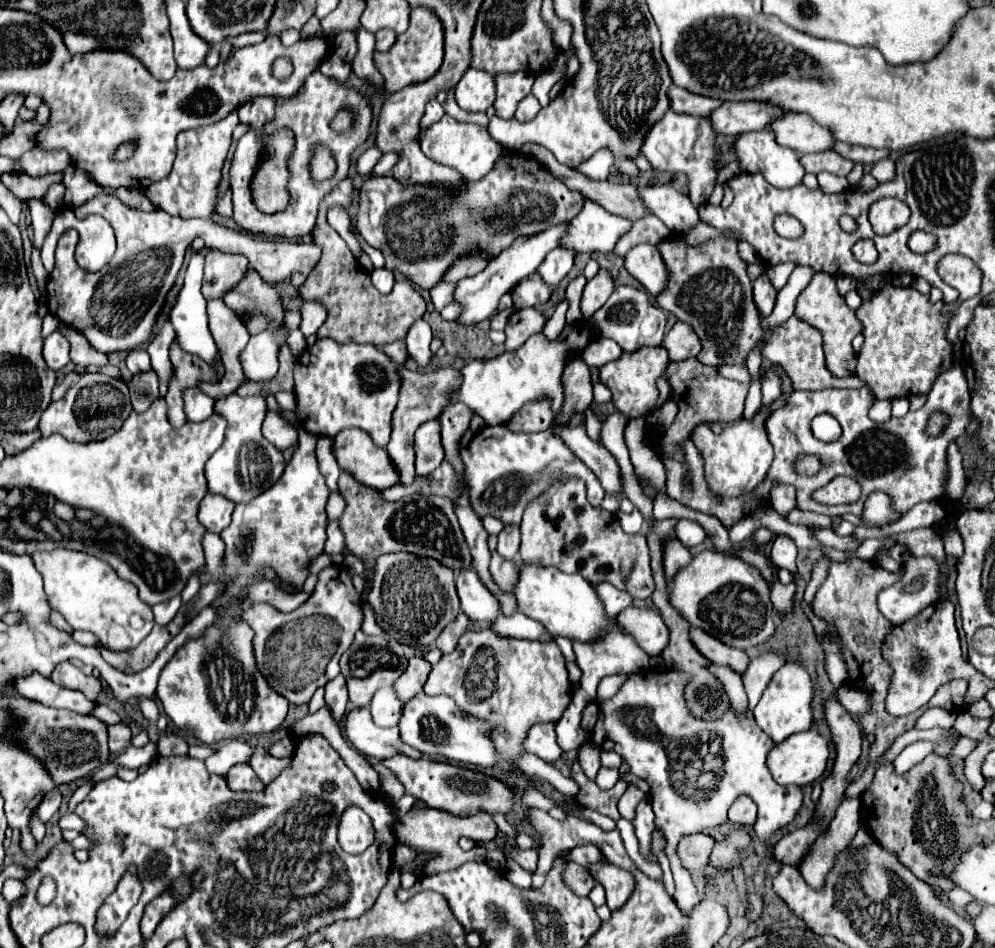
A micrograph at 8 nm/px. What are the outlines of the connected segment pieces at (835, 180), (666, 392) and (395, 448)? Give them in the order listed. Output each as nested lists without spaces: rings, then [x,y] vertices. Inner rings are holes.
[[[822,172],[817,175],[820,189],[825,193],[840,193],[850,188],[846,177],[840,177],[828,172]]]
[[[660,375],[658,379],[658,391],[660,391],[660,397],[658,397],[658,407],[654,407],[654,411],[658,411],[662,407],[662,403],[666,403],[670,399],[670,383],[666,379],[666,375]]]
[[[402,367],[400,371],[402,375],[402,389],[400,389],[400,401],[398,407],[394,411],[394,419],[392,419],[392,439],[386,447],[390,461],[394,463],[400,483],[402,487],[412,485],[416,479],[416,469],[414,469],[414,431],[418,429],[418,425],[422,425],[428,419],[434,419],[434,413],[442,411],[442,407],[446,407],[446,395],[452,395],[454,391],[458,391],[458,383],[462,383],[462,375],[458,369],[438,369],[432,373],[414,373],[408,371],[406,367]]]

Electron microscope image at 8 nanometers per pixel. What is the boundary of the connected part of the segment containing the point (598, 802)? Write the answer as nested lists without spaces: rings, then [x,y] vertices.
[[[578,759],[572,763],[572,773],[570,777],[578,783],[580,791],[576,795],[576,801],[586,807],[586,809],[592,809],[592,811],[600,811],[602,815],[608,815],[608,817],[620,817],[618,809],[616,809],[616,803],[618,799],[622,797],[622,793],[626,791],[626,783],[620,779],[612,789],[608,791],[602,791],[598,789],[598,785],[588,779],[578,763]]]

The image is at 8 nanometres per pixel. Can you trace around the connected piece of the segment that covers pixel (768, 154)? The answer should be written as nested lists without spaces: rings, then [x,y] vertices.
[[[768,129],[762,131],[750,131],[750,133],[742,133],[736,141],[734,141],[734,153],[736,153],[736,163],[740,165],[740,171],[746,173],[762,173],[766,177],[768,183],[772,183],[774,187],[794,187],[802,181],[804,177],[804,169],[800,165],[800,157],[796,151],[788,149],[788,147],[780,147],[774,141],[774,133]]]

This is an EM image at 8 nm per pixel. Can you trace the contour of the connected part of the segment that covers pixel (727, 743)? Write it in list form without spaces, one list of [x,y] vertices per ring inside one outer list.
[[[766,653],[754,659],[742,673],[748,707],[742,717],[730,707],[720,719],[708,721],[692,715],[688,709],[684,689],[690,675],[684,671],[650,671],[628,675],[620,691],[600,703],[600,715],[592,739],[602,749],[620,753],[640,779],[650,785],[650,801],[654,809],[656,831],[664,837],[664,853],[676,881],[674,901],[686,915],[694,911],[702,897],[692,883],[690,873],[680,865],[676,847],[682,835],[696,835],[728,821],[728,809],[736,797],[748,795],[758,809],[754,830],[766,839],[776,829],[788,825],[802,805],[800,787],[780,785],[772,779],[766,767],[766,755],[774,741],[756,725],[752,709],[762,697],[770,677],[784,665],[782,655]]]

